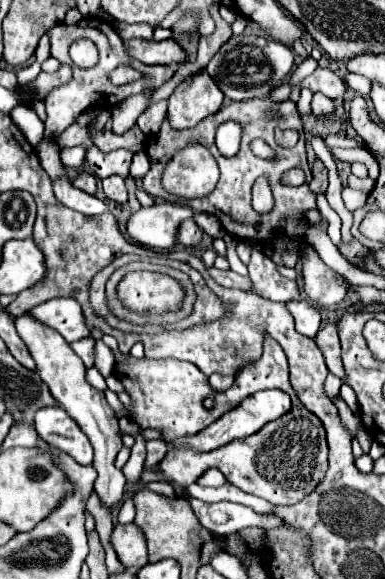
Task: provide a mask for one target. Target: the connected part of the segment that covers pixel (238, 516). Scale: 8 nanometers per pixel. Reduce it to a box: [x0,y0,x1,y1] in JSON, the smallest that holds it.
[173,486,281,536]

